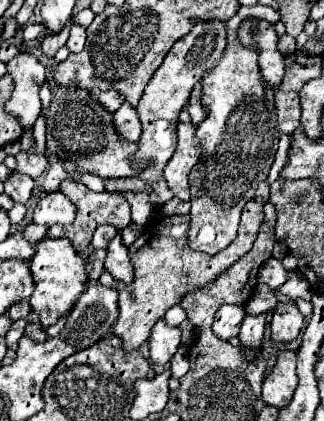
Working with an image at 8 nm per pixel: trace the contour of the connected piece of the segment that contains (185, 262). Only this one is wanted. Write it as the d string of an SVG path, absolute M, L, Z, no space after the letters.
M247 201L241 213L241 223L237 237L231 245L221 251L219 255L211 257L207 253L191 251L187 245L187 231L189 231L189 215L171 215L159 217L155 225L149 225L145 233L129 247L131 265L135 269L133 285L125 287L123 283L117 285L119 291L119 321L111 327L111 333L123 341L125 351L139 349L151 335L151 327L167 313L169 307L181 303L183 295L203 289L211 285L231 263L241 259L255 241L255 235L264 219L264 204L257 201Z

